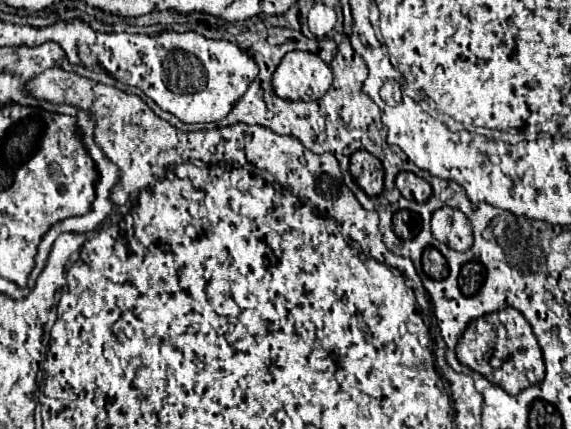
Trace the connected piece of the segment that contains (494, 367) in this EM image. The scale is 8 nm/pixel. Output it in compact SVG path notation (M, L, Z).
M504 308L500 312L482 316L476 322L470 322L456 348L456 356L464 366L482 374L510 396L516 396L524 388L544 380L544 358L540 344L528 320L514 308Z

